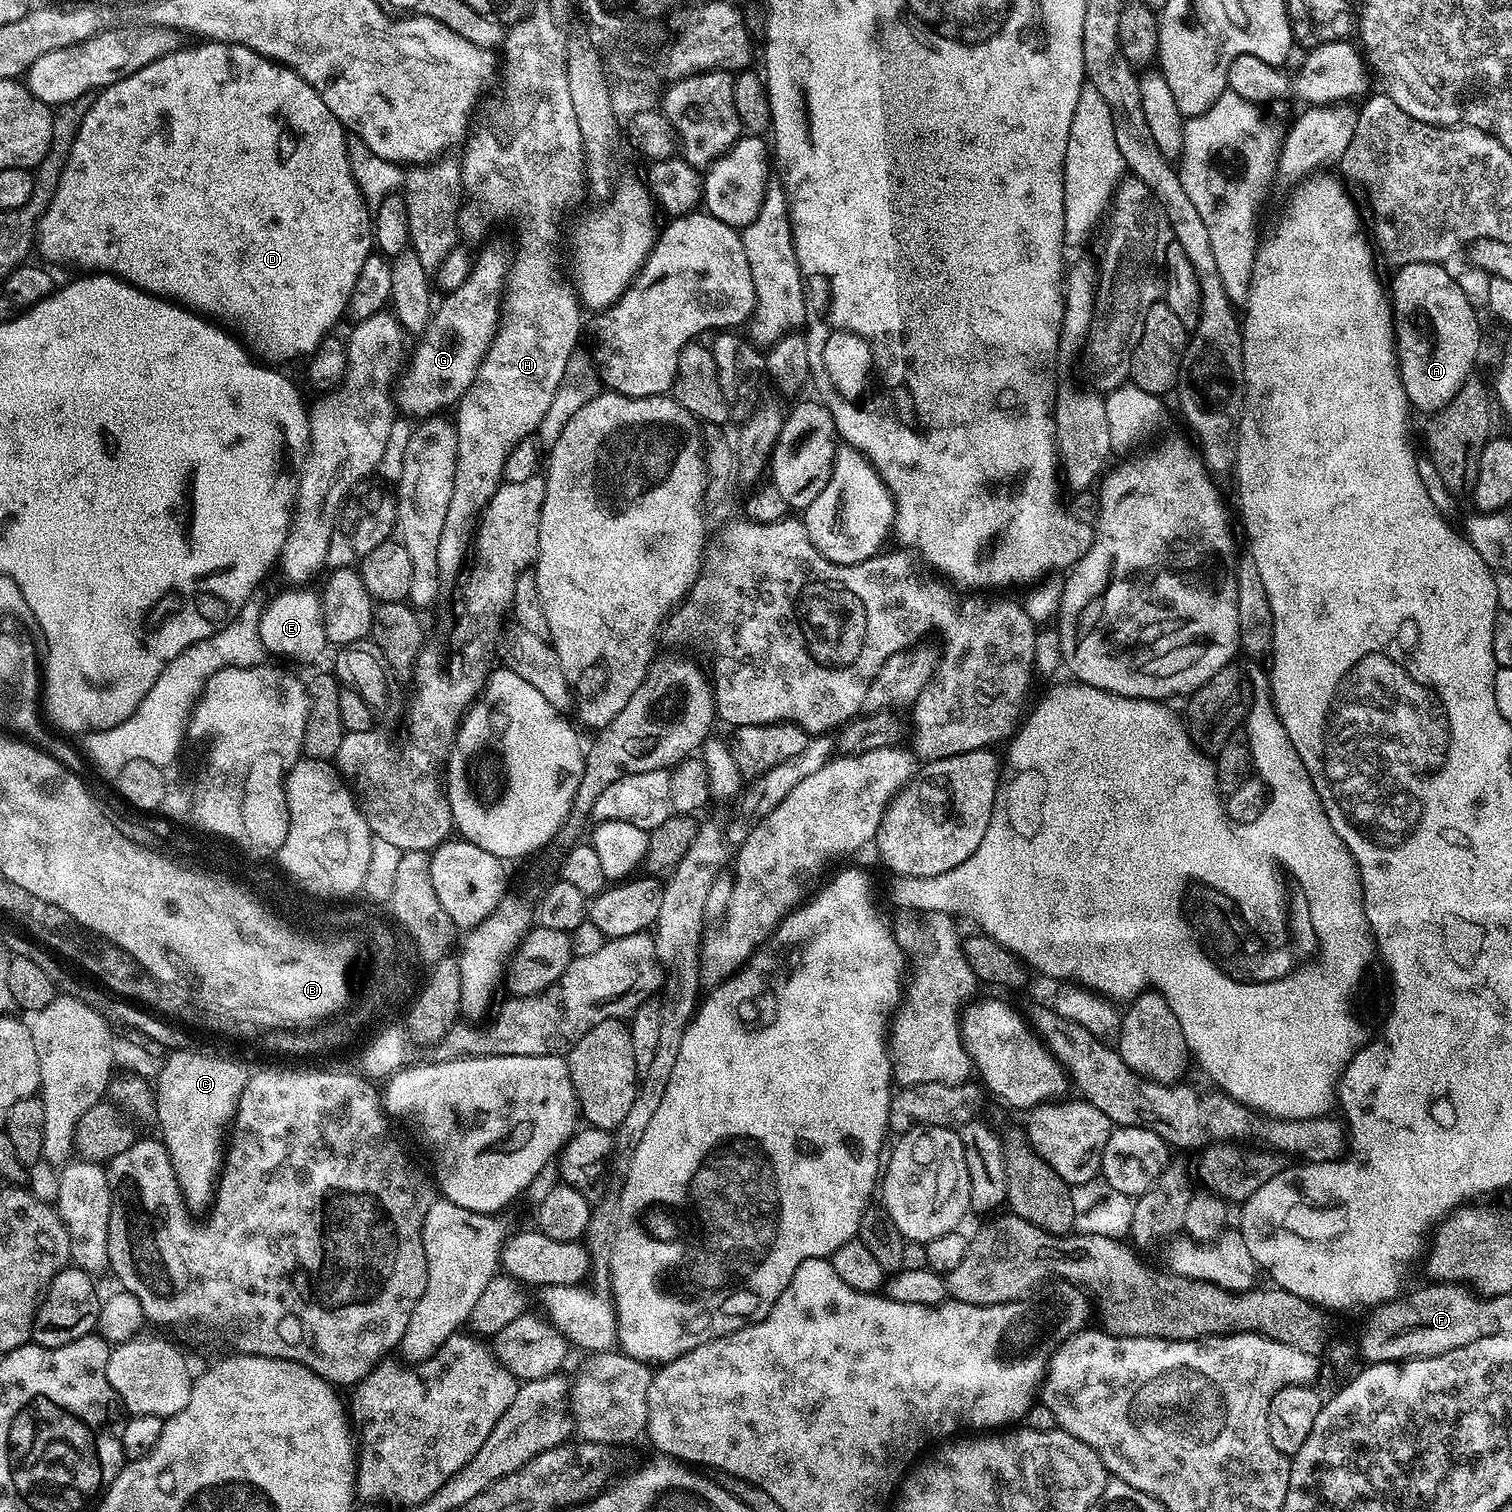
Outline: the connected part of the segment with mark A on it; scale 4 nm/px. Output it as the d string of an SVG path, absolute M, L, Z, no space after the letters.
M1414 262L1413 264L1401 264L1395 269L1396 277L1392 280L1392 288L1390 284L1390 303L1392 306L1392 331L1396 334L1396 359L1402 378L1402 386L1408 395L1408 403L1413 409L1416 408L1423 414L1431 414L1440 412L1451 402L1458 394L1458 390L1462 390L1462 386L1473 375L1472 367L1476 364L1476 355L1480 352L1480 320L1477 309L1470 306L1470 302L1466 302L1466 296L1462 294L1461 287L1458 286L1455 275L1450 271L1447 272L1444 264L1431 264L1430 262Z

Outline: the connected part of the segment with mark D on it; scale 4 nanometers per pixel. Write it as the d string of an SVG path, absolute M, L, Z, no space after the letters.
M200 42L198 44L200 45L197 48L181 46L177 52L166 54L162 58L150 62L150 66L146 66L142 70L138 70L134 74L114 82L109 88L99 89L95 93L86 118L82 118L82 126L78 130L78 138L74 138L72 143L72 149L68 155L68 165L60 171L58 190L54 190L54 198L50 202L48 209L44 211L44 215L40 218L35 239L35 243L38 245L38 252L40 248L41 254L45 256L43 259L49 265L69 264L70 267L80 268L76 270L83 270L88 274L118 276L121 280L125 280L127 284L141 288L143 292L148 292L152 296L160 296L164 300L173 301L205 318L211 318L213 321L231 329L261 361L296 360L299 356L307 358L312 355L312 352L324 340L325 336L335 329L332 327L339 322L340 316L342 320L346 312L348 298L354 288L354 282L358 280L358 274L362 270L366 258L373 255L374 252L374 233L372 231L374 216L350 174L350 162L348 161L349 137L346 135L346 129L338 122L338 118L334 118L334 114L330 114L329 108L326 107L326 102L322 102L320 95L294 70L290 70L284 64L277 64L274 60L267 60L262 54L258 54L241 44L222 44L219 42Z

